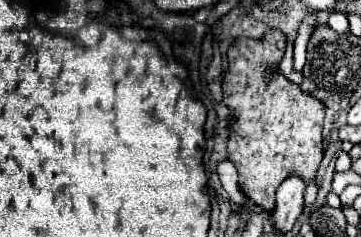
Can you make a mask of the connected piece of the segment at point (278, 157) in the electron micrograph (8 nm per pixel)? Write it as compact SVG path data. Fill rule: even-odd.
M271 30L265 34L263 40L249 40L249 38L237 38L227 52L229 68L223 74L223 104L231 108L235 120L231 122L231 136L227 142L227 152L229 160L235 164L239 172L239 188L241 192L255 202L257 206L265 210L275 208L275 192L283 180L289 176L301 176L305 184L313 182L317 168L323 160L323 118L325 118L325 104L317 100L311 94L301 92L301 88L293 82L289 82L281 72L279 72L279 62L283 60L285 54L285 34L279 30ZM273 68L273 74L267 78L263 72Z

